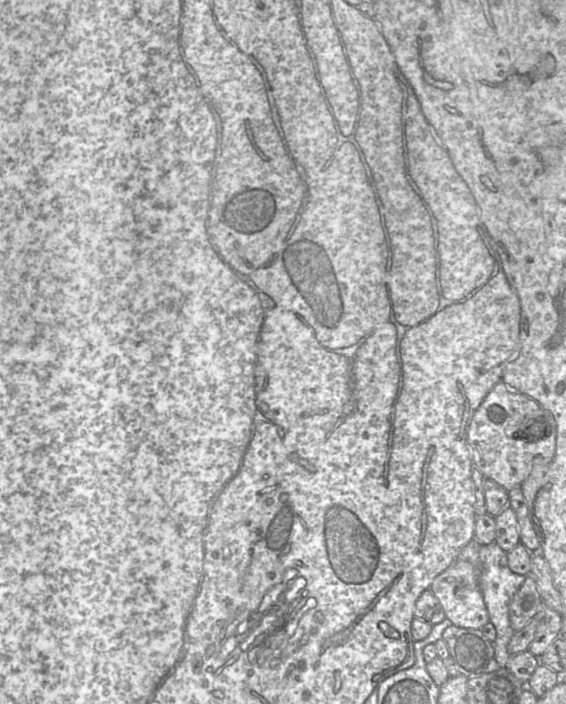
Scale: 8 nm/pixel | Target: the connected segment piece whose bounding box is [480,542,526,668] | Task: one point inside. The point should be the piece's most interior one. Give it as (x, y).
(498, 583)

